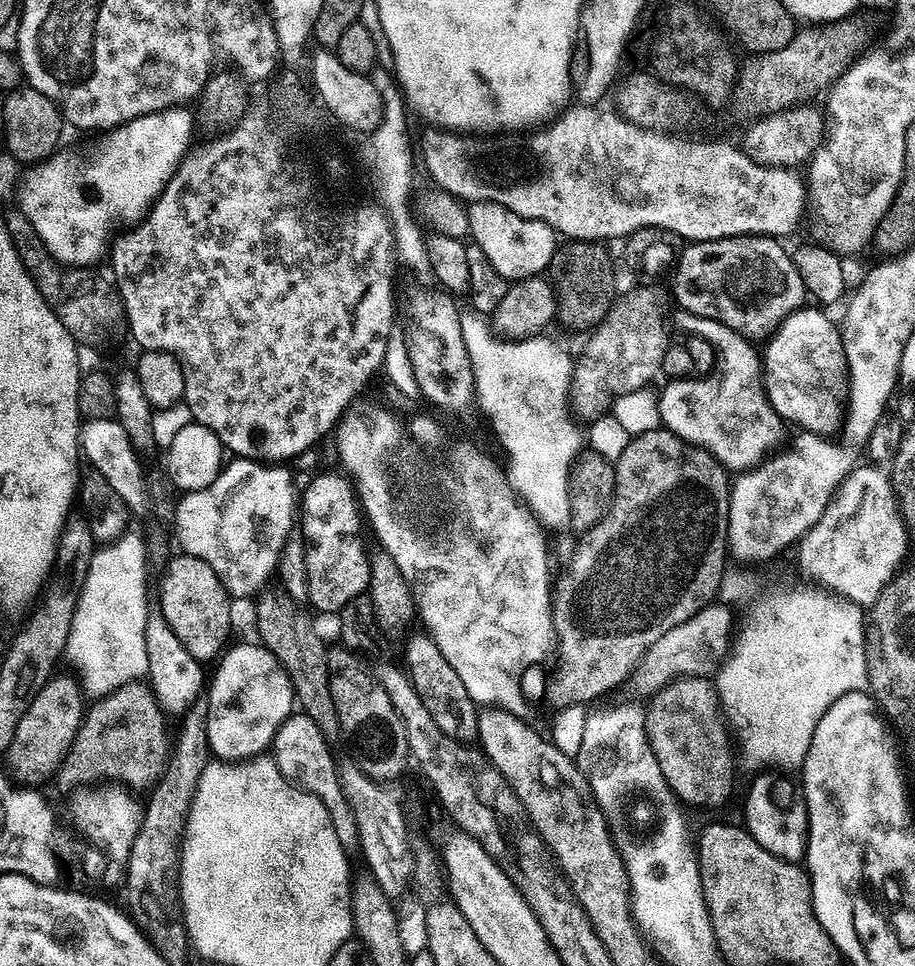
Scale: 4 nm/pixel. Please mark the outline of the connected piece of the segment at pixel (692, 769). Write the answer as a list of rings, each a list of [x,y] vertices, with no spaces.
[[[685,674],[676,677],[674,680],[667,681],[653,692],[656,693],[653,694],[652,701],[646,704],[644,729],[650,742],[650,750],[664,775],[665,785],[685,805],[722,803],[732,792],[732,760],[734,764],[734,752],[730,747],[729,735],[722,725],[713,681],[708,676]]]

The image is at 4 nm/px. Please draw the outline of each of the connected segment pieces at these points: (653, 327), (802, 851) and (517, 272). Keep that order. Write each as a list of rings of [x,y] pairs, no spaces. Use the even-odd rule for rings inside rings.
[[[636,288],[633,292],[626,293],[621,300],[620,297],[613,299],[611,307],[607,309],[602,319],[587,333],[588,341],[585,342],[580,357],[577,355],[572,365],[572,380],[567,394],[571,411],[573,413],[576,411],[585,422],[595,420],[617,397],[651,385],[651,380],[658,376],[662,354],[666,354],[670,343],[670,337],[668,337],[670,296],[665,289],[664,292],[660,288]]]
[[[764,770],[752,780],[748,788],[748,797],[744,800],[743,827],[762,846],[762,850],[770,850],[780,860],[789,860],[791,864],[800,864],[808,855],[808,807],[804,801],[803,791],[792,780],[787,780],[787,775],[776,770]]]
[[[474,200],[467,205],[468,236],[490,258],[494,270],[509,282],[528,280],[547,269],[558,247],[558,233],[546,222],[514,214],[506,206],[489,200]]]

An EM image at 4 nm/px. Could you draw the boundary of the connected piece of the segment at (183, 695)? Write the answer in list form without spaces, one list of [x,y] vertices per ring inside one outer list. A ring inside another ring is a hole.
[[[159,610],[149,611],[146,618],[146,666],[147,683],[156,695],[161,711],[169,717],[183,717],[184,713],[201,699],[206,688],[205,665],[191,656]]]

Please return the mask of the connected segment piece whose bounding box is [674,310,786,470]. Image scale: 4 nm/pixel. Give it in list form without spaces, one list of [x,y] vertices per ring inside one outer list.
[[[683,310],[675,313],[674,324],[684,331],[706,338],[716,351],[716,369],[720,371],[720,388],[704,388],[704,412],[692,412],[692,420],[676,420],[680,424],[680,436],[689,444],[704,448],[725,469],[747,470],[755,468],[765,458],[777,451],[784,436],[786,422],[776,413],[768,401],[768,391],[764,389],[762,356],[755,352],[753,341],[742,334],[722,326],[714,318],[702,318]]]

